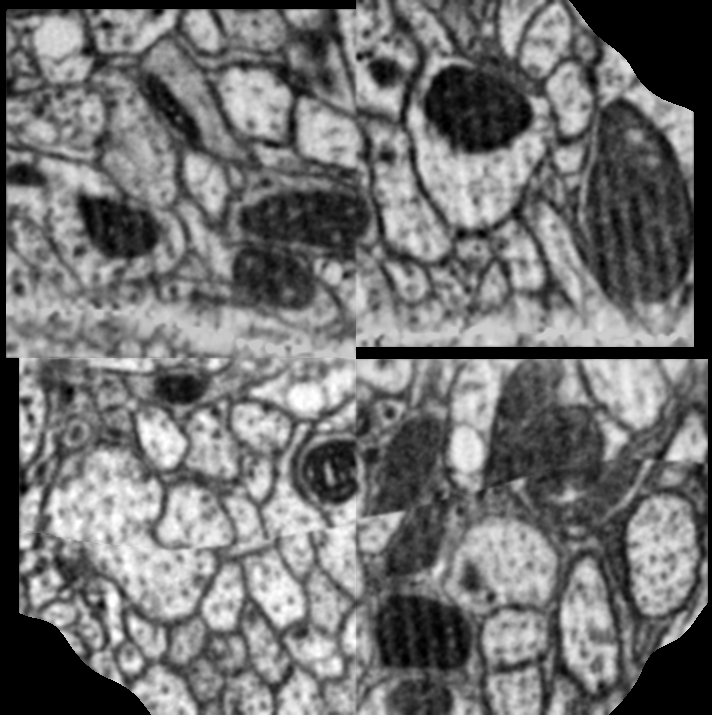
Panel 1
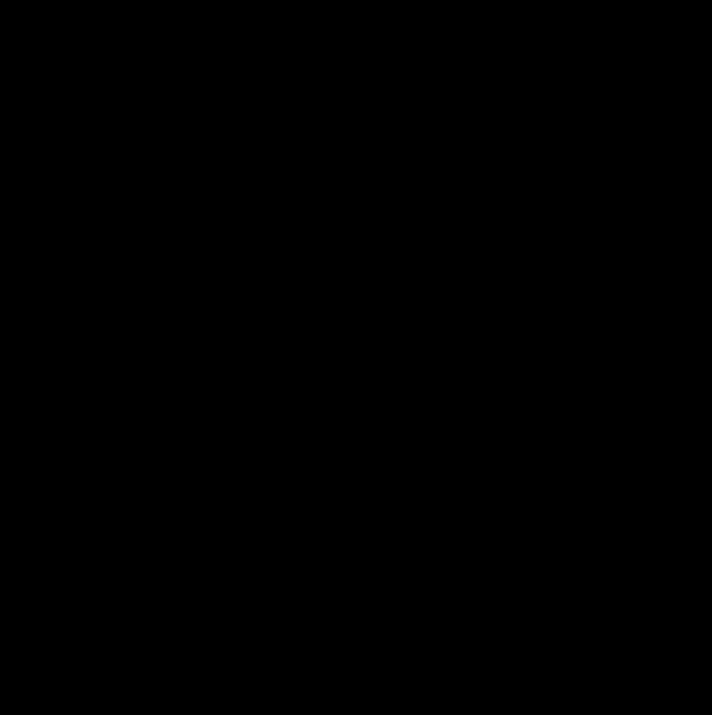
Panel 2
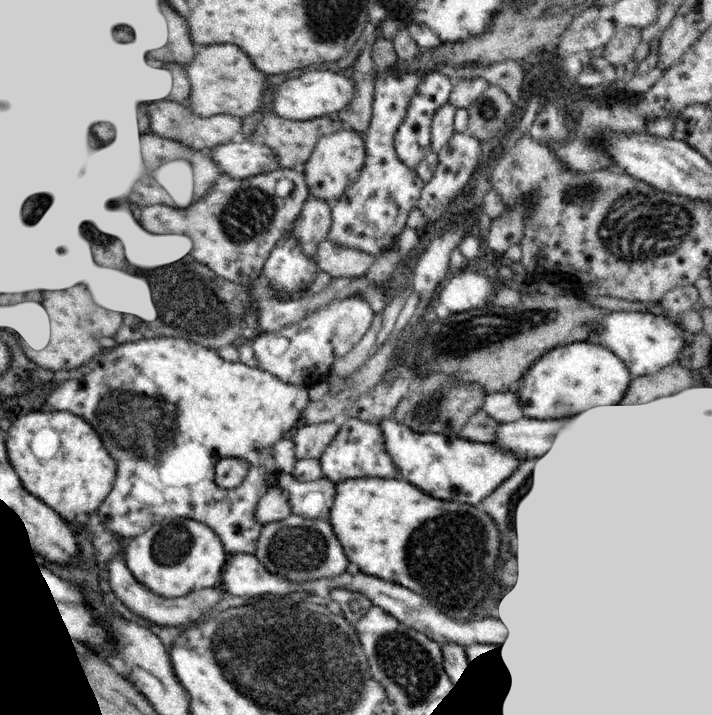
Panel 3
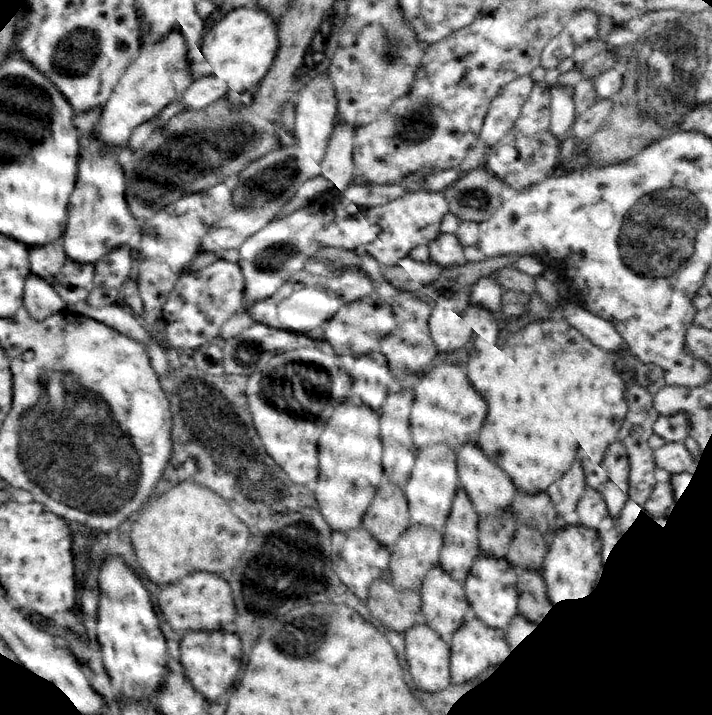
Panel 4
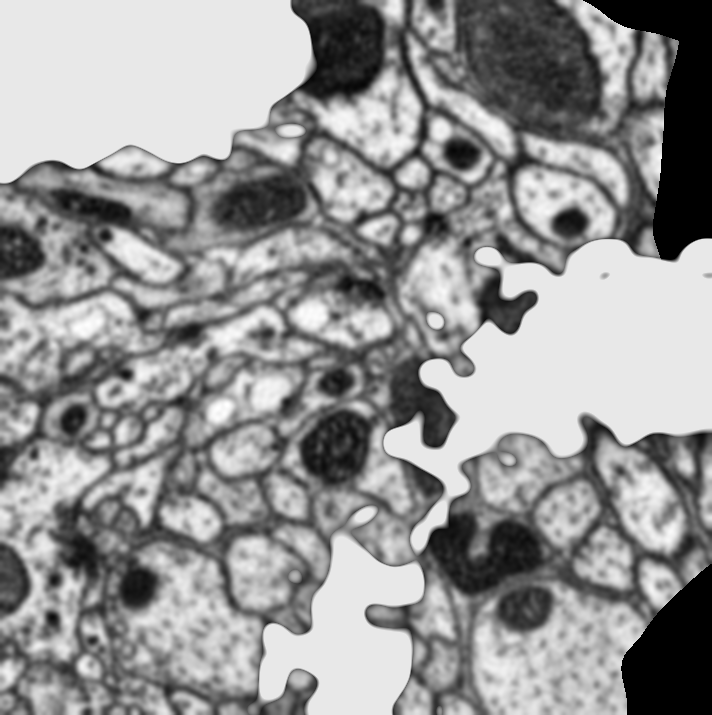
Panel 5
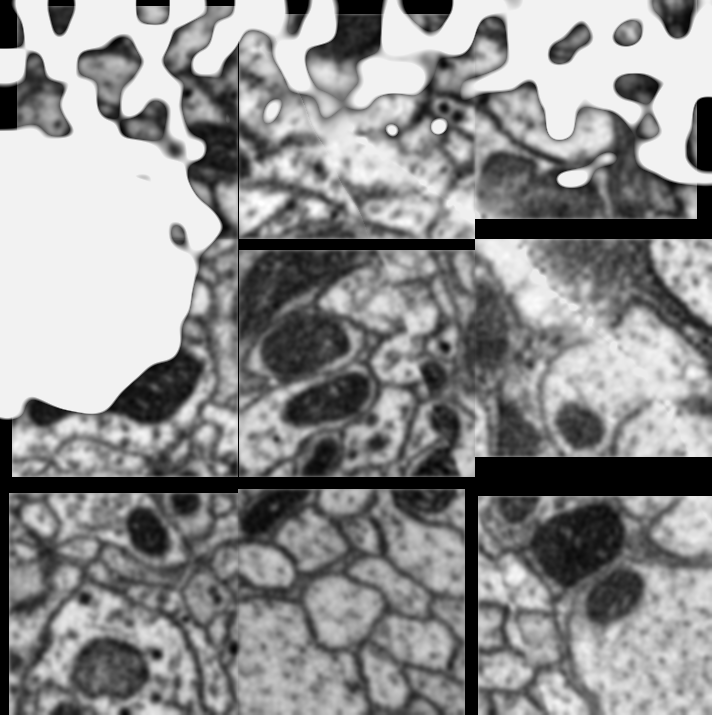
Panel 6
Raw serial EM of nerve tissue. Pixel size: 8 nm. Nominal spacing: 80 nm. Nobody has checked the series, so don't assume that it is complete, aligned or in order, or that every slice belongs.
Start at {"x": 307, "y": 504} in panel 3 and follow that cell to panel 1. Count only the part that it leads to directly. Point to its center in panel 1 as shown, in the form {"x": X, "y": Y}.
{"x": 476, "y": 251}

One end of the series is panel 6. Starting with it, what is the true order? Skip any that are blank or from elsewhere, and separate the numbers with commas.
6, 1, 4, 5, 3

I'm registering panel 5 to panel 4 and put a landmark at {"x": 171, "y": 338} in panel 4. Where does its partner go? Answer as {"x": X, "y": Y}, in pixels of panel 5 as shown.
{"x": 383, "y": 313}

